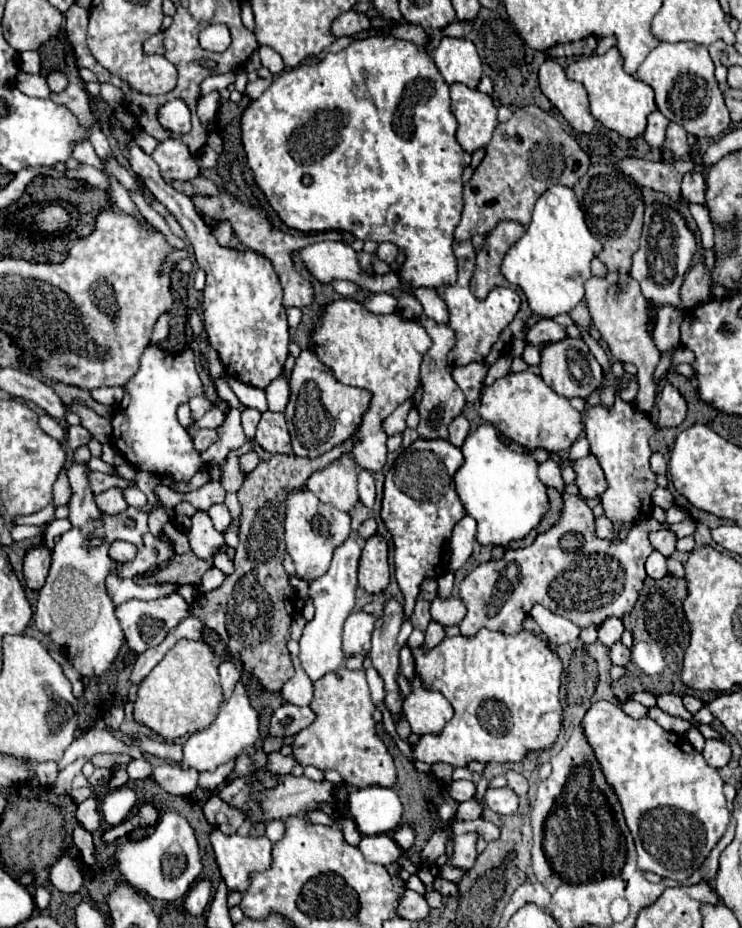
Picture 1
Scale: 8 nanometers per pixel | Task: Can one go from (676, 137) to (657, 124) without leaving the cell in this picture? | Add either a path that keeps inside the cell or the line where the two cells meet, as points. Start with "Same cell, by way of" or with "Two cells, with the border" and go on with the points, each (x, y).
Two cells, with the border (659, 149), (660, 146), (664, 145), (664, 140), (666, 139), (666, 132), (669, 126), (669, 122)

